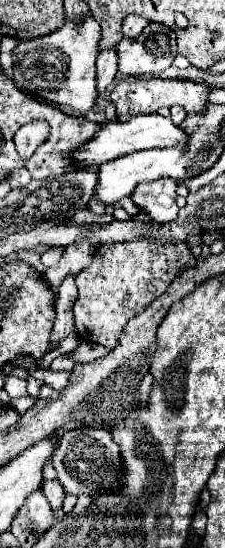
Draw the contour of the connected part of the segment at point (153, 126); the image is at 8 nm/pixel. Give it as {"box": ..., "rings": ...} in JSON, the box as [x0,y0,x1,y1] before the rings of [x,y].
{"box":[75,114,187,166],"rings":[[[143,114],[135,116],[129,122],[105,122],[103,128],[83,146],[79,152],[75,152],[75,160],[79,160],[85,166],[99,166],[107,160],[115,160],[119,156],[125,156],[129,152],[147,150],[147,148],[171,148],[177,144],[187,144],[187,132],[171,122],[171,118],[165,118],[161,114]]]}

